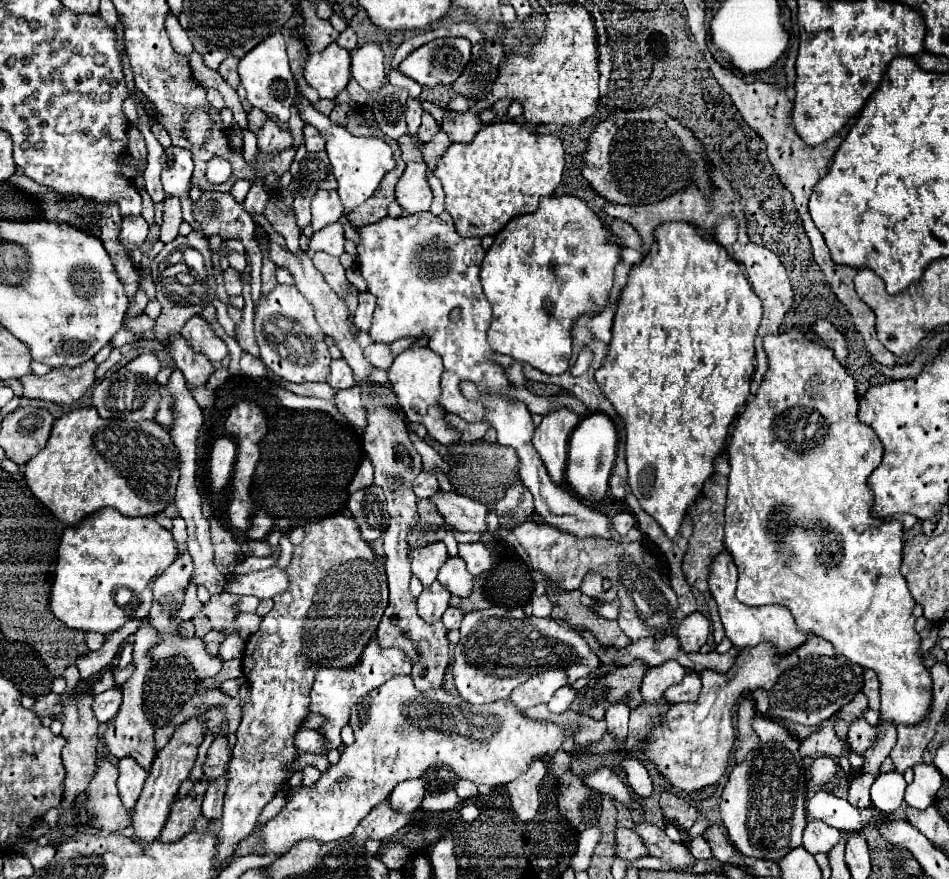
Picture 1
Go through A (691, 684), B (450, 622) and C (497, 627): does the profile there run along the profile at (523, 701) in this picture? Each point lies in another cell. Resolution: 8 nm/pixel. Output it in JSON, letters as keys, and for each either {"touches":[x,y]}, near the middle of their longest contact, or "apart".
{"A":"apart","B":"apart","C":{"touches":[536,673]}}

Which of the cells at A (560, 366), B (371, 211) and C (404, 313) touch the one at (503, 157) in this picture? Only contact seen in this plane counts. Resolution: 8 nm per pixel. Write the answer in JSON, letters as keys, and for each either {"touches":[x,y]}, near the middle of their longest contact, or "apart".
{"A":{"touches":[524,213]},"B":"apart","C":{"touches":[457,230]}}

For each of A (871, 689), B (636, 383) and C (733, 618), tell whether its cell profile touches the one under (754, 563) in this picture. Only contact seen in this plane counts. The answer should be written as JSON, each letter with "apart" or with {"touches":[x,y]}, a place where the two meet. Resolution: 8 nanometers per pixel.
{"A":{"touches":[878,685]},"B":{"touches":[734,421]},"C":{"touches":[760,605]}}

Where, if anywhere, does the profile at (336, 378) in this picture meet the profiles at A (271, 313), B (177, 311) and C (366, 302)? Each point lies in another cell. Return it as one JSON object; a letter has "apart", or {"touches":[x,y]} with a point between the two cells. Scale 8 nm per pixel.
{"A":{"touches":[329,370]},"B":"apart","C":"apart"}

